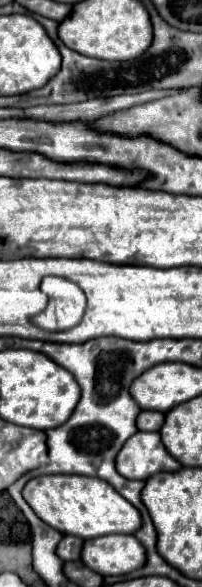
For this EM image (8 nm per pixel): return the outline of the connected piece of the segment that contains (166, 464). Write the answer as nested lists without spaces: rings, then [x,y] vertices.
[[[159,432],[133,434],[117,454],[115,466],[121,476],[131,480],[147,480],[157,472],[175,472],[181,468],[163,446]]]

